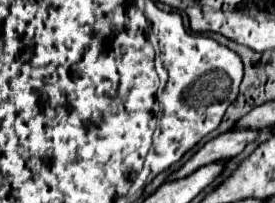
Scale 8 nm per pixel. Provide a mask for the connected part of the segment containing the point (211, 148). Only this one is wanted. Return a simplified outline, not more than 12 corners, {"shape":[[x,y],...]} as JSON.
{"shape":[[222,133],[166,181],[238,155],[258,133]]}

